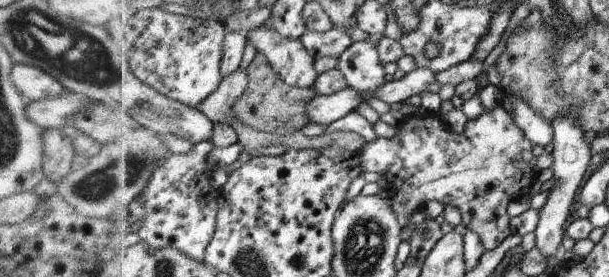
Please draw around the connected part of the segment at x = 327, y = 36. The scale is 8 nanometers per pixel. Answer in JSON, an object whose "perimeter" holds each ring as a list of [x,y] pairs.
{"perimeter":[[[333,28],[328,32],[308,30],[302,40],[316,59],[324,58],[325,56],[341,59],[345,51],[351,49],[355,43],[353,42],[353,37],[347,31],[339,28]]]}

